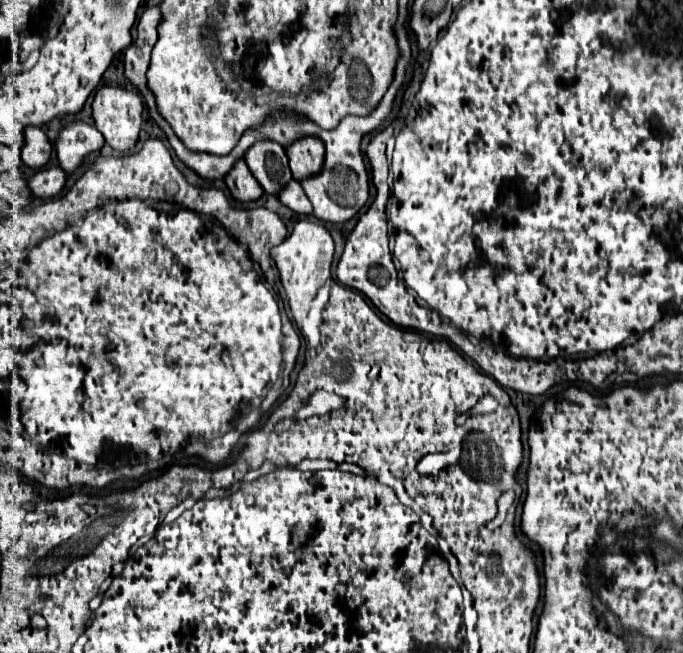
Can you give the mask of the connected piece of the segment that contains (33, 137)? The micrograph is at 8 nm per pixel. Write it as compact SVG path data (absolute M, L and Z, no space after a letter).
M38 127L26 129L26 145L22 149L22 161L30 169L42 169L52 155L52 143Z

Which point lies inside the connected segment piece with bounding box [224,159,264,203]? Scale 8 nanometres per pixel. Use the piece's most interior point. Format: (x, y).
(243, 187)

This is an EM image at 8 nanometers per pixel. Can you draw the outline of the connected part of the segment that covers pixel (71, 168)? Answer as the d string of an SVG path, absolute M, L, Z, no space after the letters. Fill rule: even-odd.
M82 121L68 123L56 139L58 161L66 173L74 173L90 153L96 153L102 147L104 137L98 133L98 129Z

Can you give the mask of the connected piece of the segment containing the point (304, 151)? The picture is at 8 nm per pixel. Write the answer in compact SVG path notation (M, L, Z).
M304 137L286 149L290 159L290 169L296 181L314 177L324 167L324 145L312 137Z

